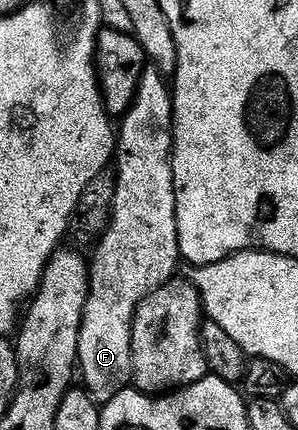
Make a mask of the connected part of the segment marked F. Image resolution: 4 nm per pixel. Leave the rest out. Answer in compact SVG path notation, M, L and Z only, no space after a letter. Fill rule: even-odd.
M146 67L137 87L137 96L120 124L119 135L115 140L117 172L115 187L111 192L113 215L96 245L97 253L91 256L89 295L77 343L77 363L80 379L81 376L85 379L84 391L101 406L109 400L118 399L124 393L121 391L125 384L127 388L130 383L133 374L131 330L137 306L148 298L149 293L174 279L177 260L179 264L182 259L177 237L177 203L173 185L173 94L170 81L156 68Z

